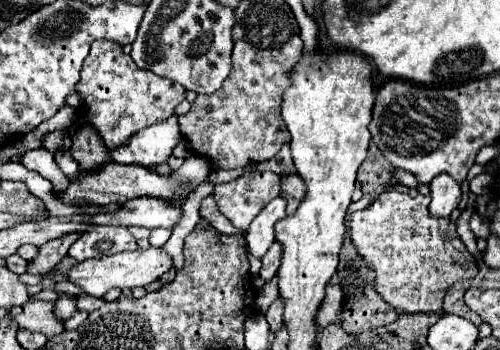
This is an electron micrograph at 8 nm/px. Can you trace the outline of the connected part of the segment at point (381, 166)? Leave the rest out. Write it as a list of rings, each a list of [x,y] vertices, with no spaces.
[[[371,144],[369,154],[357,172],[357,180],[361,182],[363,194],[369,194],[369,192],[381,194],[383,184],[395,182],[391,178],[391,170],[393,170],[393,166],[389,164],[389,160],[379,152],[379,148],[375,148],[375,144]]]

